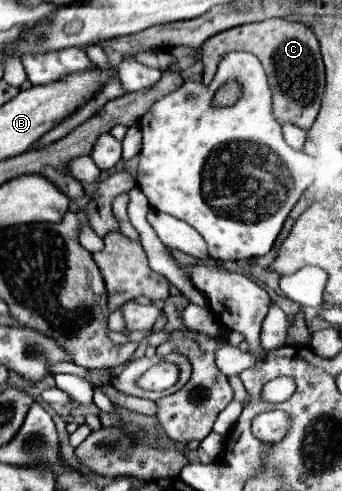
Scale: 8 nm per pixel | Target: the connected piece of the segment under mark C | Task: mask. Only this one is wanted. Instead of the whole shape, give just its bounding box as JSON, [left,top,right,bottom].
[203,18,325,130]

